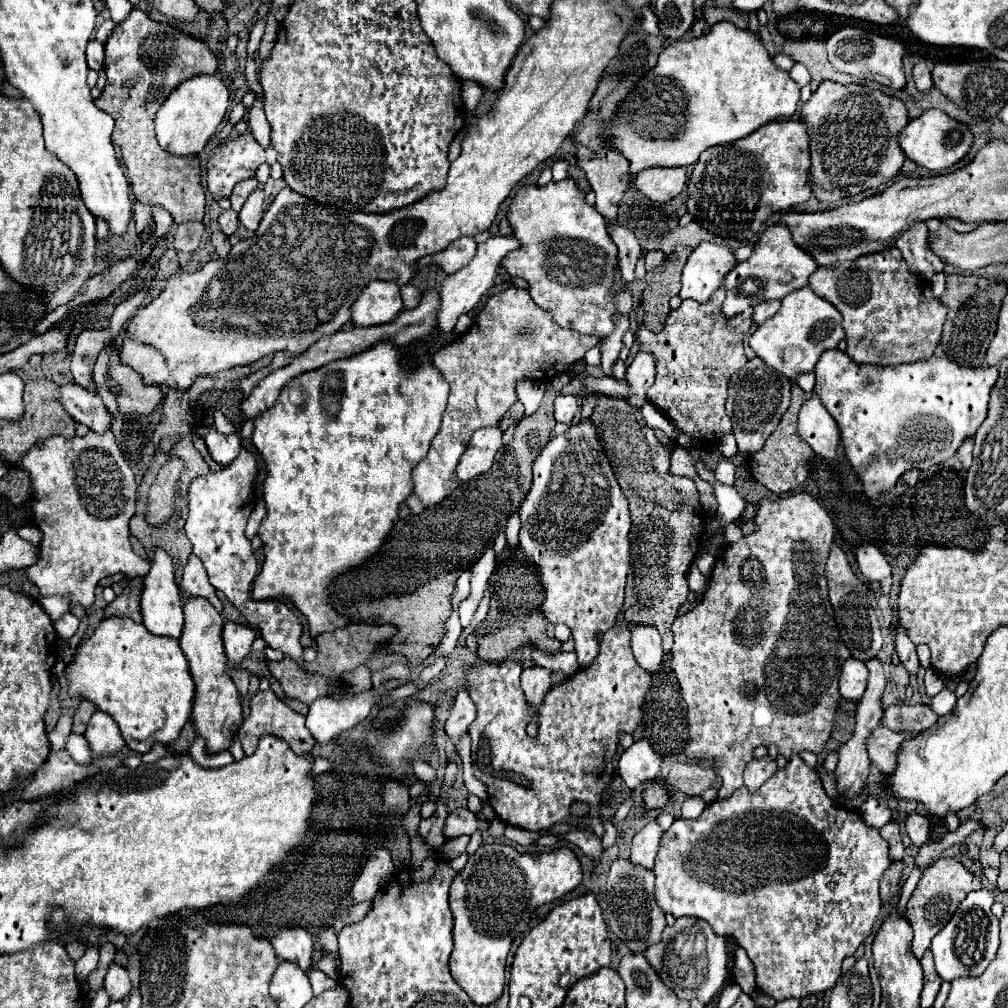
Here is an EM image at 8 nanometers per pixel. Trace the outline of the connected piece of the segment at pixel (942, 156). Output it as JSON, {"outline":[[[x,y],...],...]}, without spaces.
{"outline":[[[930,108],[922,116],[908,122],[908,126],[898,134],[898,142],[904,150],[904,154],[912,162],[916,162],[922,168],[942,172],[942,170],[950,168],[952,164],[960,162],[968,154],[968,150],[974,142],[974,134],[966,124],[950,118],[946,112]]]}

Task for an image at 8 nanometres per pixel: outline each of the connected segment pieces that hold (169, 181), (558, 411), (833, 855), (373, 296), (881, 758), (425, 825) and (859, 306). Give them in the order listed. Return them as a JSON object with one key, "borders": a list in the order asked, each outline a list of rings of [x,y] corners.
{"borders":[[[[132,10],[128,18],[124,18],[120,24],[114,26],[112,34],[104,42],[104,72],[106,72],[106,86],[102,94],[94,100],[96,106],[104,112],[108,112],[116,120],[116,128],[112,134],[114,144],[120,146],[124,164],[128,168],[132,192],[138,202],[161,206],[168,210],[176,224],[186,220],[202,220],[204,216],[204,190],[200,184],[200,160],[198,156],[174,156],[160,148],[156,134],[154,134],[154,116],[162,102],[168,98],[168,94],[182,84],[184,80],[200,74],[214,74],[218,60],[210,52],[208,44],[202,40],[194,40],[180,32],[178,28],[172,28],[168,24],[160,24],[150,20],[142,10]]],[[[558,396],[554,402],[554,414],[556,414],[556,422],[564,422],[570,424],[572,418],[578,412],[578,398],[576,396]]],[[[792,754],[792,758],[788,758],[786,766],[780,768],[772,778],[768,778],[756,794],[752,794],[748,788],[742,786],[732,796],[728,796],[724,800],[714,800],[712,804],[708,804],[706,810],[702,812],[702,816],[698,816],[696,820],[686,820],[686,818],[674,820],[674,824],[664,832],[662,842],[660,842],[660,850],[656,854],[656,864],[654,864],[656,902],[666,914],[672,914],[674,918],[680,918],[680,916],[702,918],[712,926],[714,934],[732,936],[746,950],[750,960],[754,962],[756,974],[758,974],[758,978],[756,978],[758,988],[762,992],[766,992],[768,996],[772,996],[776,1000],[804,998],[810,994],[820,994],[820,992],[830,990],[840,976],[842,960],[846,956],[854,954],[856,948],[870,934],[870,930],[876,922],[876,916],[880,912],[878,882],[880,882],[882,872],[890,866],[890,862],[892,860],[888,858],[888,842],[878,834],[878,830],[866,826],[858,812],[852,812],[852,810],[838,806],[824,792],[818,772],[814,768],[810,768],[800,758],[800,754]]],[[[370,282],[352,306],[356,326],[376,326],[392,322],[404,310],[400,288],[392,282]]],[[[886,726],[876,728],[874,734],[868,738],[870,760],[878,768],[892,774],[896,770],[896,764],[898,764],[898,748],[900,748],[900,744],[904,740],[914,738],[914,736],[916,736],[914,732],[896,732],[896,730],[890,730]]],[[[438,802],[438,808],[434,812],[434,816],[426,818],[426,820],[420,820],[418,824],[418,836],[432,848],[438,848],[444,844],[444,838],[442,838],[442,824],[448,816],[448,808]]],[[[896,246],[876,254],[864,254],[864,258],[836,268],[818,268],[808,278],[808,286],[842,314],[848,344],[846,354],[860,364],[898,366],[918,362],[930,358],[940,342],[946,308],[922,278],[910,274]]]]}

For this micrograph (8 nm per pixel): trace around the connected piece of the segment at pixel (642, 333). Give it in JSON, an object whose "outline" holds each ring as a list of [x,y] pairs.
{"outline":[[[720,288],[702,304],[696,300],[682,300],[682,306],[670,312],[662,332],[654,334],[642,326],[636,332],[640,350],[656,358],[656,380],[648,388],[648,402],[670,416],[676,428],[698,444],[716,442],[720,436],[732,432],[732,422],[724,412],[728,380],[748,362],[742,340],[752,324],[754,310],[748,308],[732,320],[726,320],[720,312],[724,296],[726,290]]]}

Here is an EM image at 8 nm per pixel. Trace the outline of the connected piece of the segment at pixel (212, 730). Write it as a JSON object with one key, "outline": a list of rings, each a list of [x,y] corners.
{"outline":[[[206,598],[186,600],[184,616],[186,616],[186,622],[184,622],[184,630],[180,636],[180,648],[184,650],[190,662],[190,674],[196,686],[196,698],[194,698],[194,710],[192,710],[196,734],[206,738],[208,752],[228,750],[242,722],[242,706],[240,706],[238,690],[226,670],[228,662],[226,662],[224,648],[222,648],[224,620]]]}

